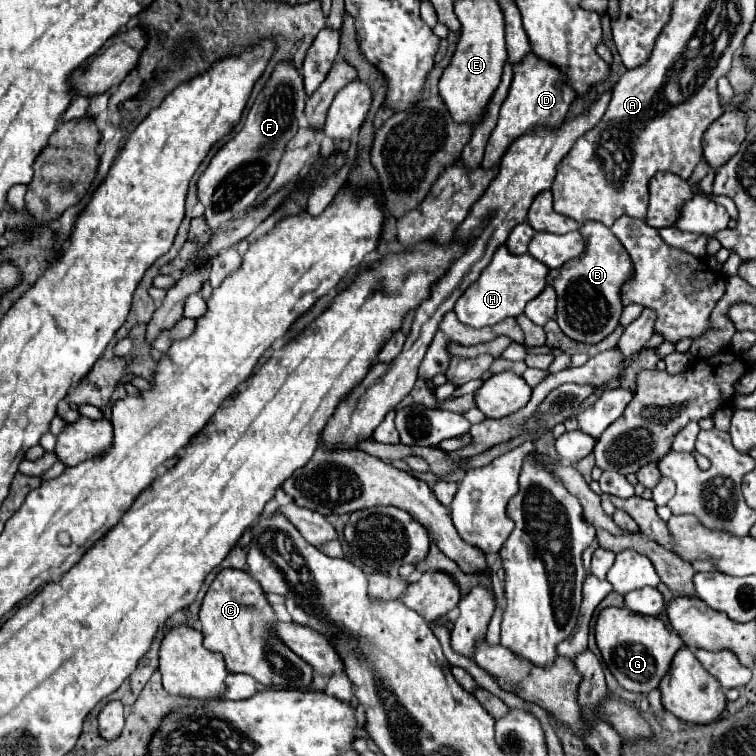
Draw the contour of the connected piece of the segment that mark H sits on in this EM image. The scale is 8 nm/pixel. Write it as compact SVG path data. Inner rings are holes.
M500 246L492 258L492 262L482 270L480 278L458 298L454 312L458 318L472 326L472 328L484 328L492 326L508 316L518 316L524 312L524 306L528 300L536 298L544 286L546 286L548 266L542 262L536 262L530 254L510 254L506 246Z

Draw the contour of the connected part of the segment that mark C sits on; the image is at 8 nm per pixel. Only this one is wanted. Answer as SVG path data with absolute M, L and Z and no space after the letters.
M224 568L218 572L200 608L204 646L212 652L224 654L230 672L250 674L268 688L284 686L306 690L312 682L314 670L274 634L272 626L276 620L276 612L266 600L266 592L260 584L250 576L250 572L236 568Z

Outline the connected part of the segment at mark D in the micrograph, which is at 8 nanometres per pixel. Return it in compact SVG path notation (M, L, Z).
M534 54L524 58L524 62L520 62L520 64L514 64L514 80L512 80L510 92L508 92L508 98L504 100L504 104L500 108L498 124L490 134L486 154L482 160L482 168L486 168L486 170L494 168L502 160L506 150L522 134L528 134L536 126L556 130L564 122L564 116L566 116L572 100L574 100L574 92L572 92L572 88L566 86L566 76L552 64L536 58Z

